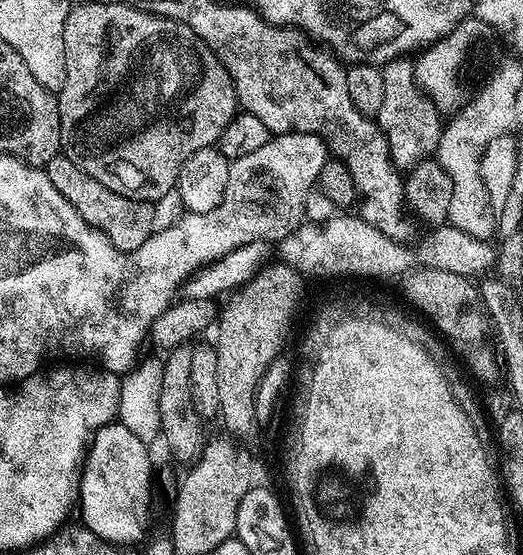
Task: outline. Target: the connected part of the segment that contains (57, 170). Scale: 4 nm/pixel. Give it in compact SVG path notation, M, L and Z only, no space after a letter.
M62 155L49 159L45 168L53 187L57 187L57 191L61 191L61 195L65 195L69 203L73 203L77 215L81 215L81 219L85 219L85 223L89 223L93 228L100 229L111 240L113 247L131 253L144 245L155 232L153 227L155 206L152 202L129 199L125 195L117 195L117 191L109 191L105 183L97 183L93 175L81 171L81 167L73 163L73 159Z

